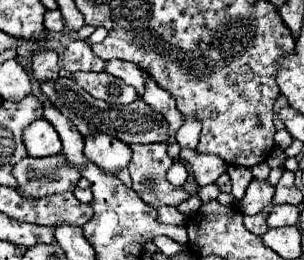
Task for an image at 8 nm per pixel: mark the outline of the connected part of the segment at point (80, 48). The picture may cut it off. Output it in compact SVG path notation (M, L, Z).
M71 41L63 53L63 69L69 73L77 71L103 71L107 63L93 55L91 45L87 41Z

